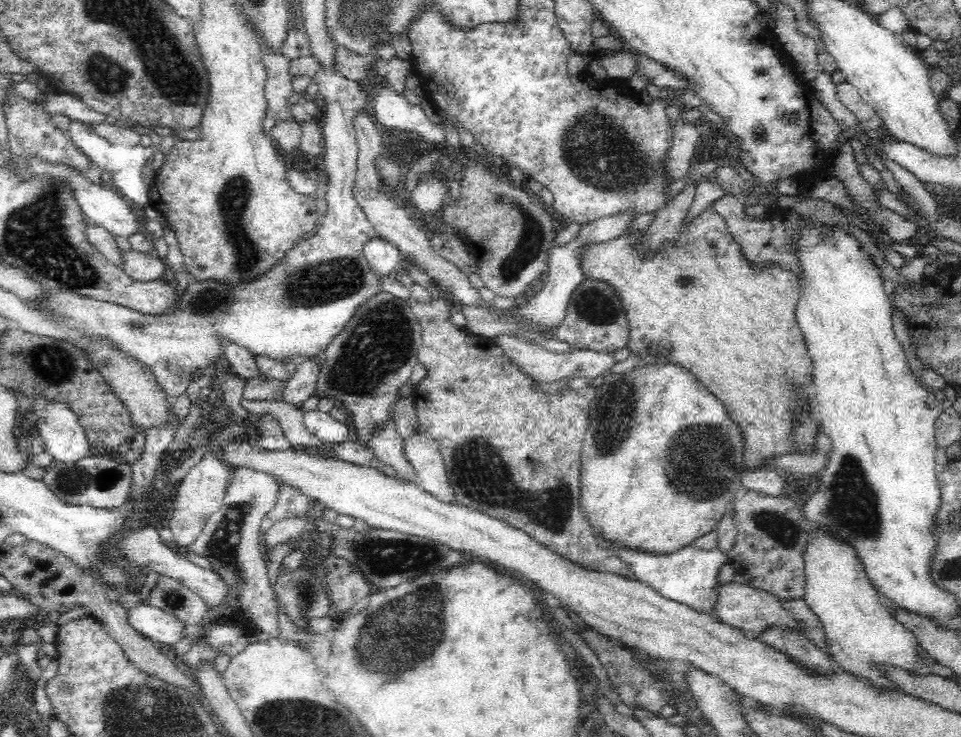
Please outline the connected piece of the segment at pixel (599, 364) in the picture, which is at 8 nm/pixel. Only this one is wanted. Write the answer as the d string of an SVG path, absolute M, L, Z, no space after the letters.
M498 336L495 338L498 346L506 351L506 355L514 361L526 374L529 374L538 383L552 383L554 380L558 381L561 378L568 376L576 376L578 378L596 378L596 376L604 375L610 372L618 362L612 353L593 352L589 349L576 349L572 354L566 356L557 356L542 350L535 344L524 342L518 338L510 338L508 336Z

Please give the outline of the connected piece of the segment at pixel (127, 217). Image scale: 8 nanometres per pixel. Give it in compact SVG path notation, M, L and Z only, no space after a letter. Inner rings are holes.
M54 167L51 170L52 176L67 176L69 182L75 190L77 199L81 204L82 210L85 212L88 220L94 225L99 225L100 227L106 229L110 234L114 236L120 236L122 239L130 238L136 233L140 233L144 229L145 218L141 212L141 209L133 205L128 201L120 192L117 193L116 190L106 190L102 186L96 186L88 181L84 180L84 177L68 171L66 167Z

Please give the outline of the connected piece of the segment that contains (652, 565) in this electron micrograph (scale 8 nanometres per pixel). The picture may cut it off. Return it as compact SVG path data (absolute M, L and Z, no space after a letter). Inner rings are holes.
M690 546L683 548L680 552L663 557L655 557L636 551L626 551L626 549L616 549L614 551L616 555L630 565L638 581L649 584L662 597L690 605L698 611L713 614L712 607L710 607L713 604L710 588L717 582L716 572L718 572L718 568L724 562L727 562L726 553L721 548L717 547L704 551Z

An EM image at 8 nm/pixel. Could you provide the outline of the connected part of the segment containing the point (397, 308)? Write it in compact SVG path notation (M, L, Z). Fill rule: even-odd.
M379 290L354 308L350 321L325 349L313 396L332 399L350 412L357 440L364 444L372 424L388 420L388 410L395 404L398 390L419 364L421 337L421 326L408 300Z

